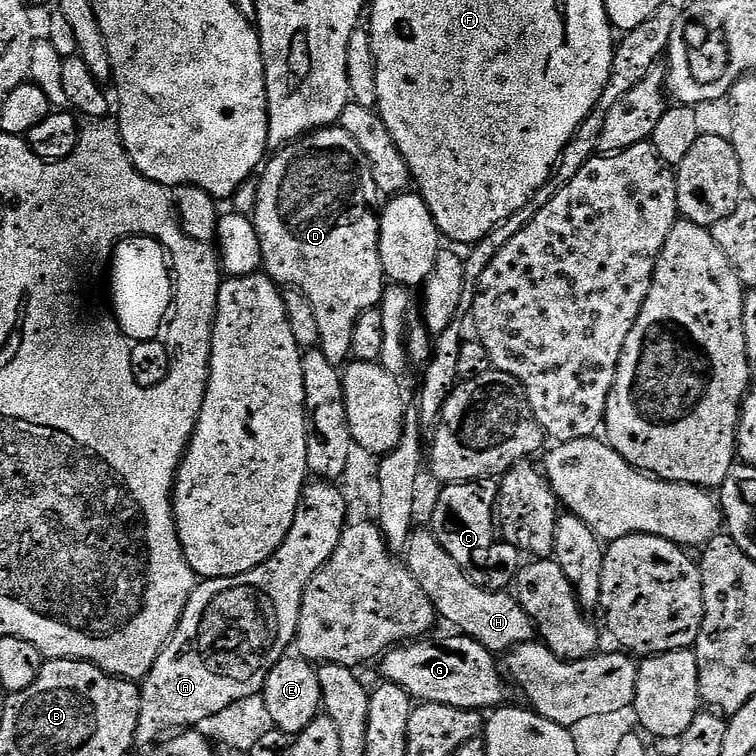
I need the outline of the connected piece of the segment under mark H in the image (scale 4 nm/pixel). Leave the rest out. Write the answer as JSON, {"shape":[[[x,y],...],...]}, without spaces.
{"shape":[[[430,530],[413,531],[408,546],[402,553],[402,560],[414,582],[422,586],[426,598],[430,598],[430,602],[435,606],[437,617],[453,624],[457,633],[486,646],[489,652],[507,654],[513,648],[531,644],[537,639],[536,625],[532,623],[526,610],[522,610],[515,595],[507,591],[491,592],[482,586],[474,586],[474,582],[466,578],[458,562],[454,562],[454,558],[446,554],[446,550]]]}

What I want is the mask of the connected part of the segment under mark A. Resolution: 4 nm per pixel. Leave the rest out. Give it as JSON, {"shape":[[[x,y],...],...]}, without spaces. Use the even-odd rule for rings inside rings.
{"shape":[[[332,482],[309,483],[298,502],[290,534],[286,534],[282,546],[278,546],[269,560],[246,574],[213,580],[201,579],[197,583],[172,637],[165,642],[154,666],[139,685],[137,745],[152,746],[163,741],[169,734],[195,729],[203,719],[216,716],[231,703],[263,693],[270,670],[274,670],[278,661],[285,659],[287,652],[284,651],[293,647],[306,586],[334,554],[340,533],[346,527],[345,519],[345,502],[339,487]]]}

